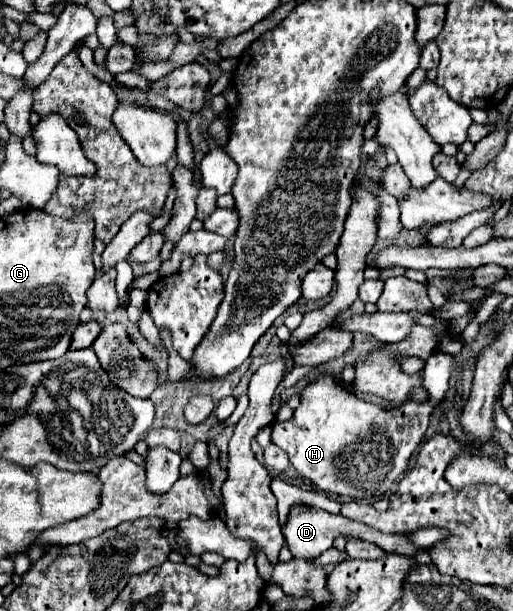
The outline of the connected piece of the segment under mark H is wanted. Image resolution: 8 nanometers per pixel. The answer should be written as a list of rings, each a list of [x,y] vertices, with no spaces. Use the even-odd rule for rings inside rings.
[[[435,352],[426,361],[424,368],[424,387],[428,391],[429,399],[422,403],[404,404],[394,410],[392,408],[384,410],[376,404],[364,402],[358,396],[354,396],[350,390],[346,390],[336,376],[322,374],[300,390],[300,404],[294,410],[292,418],[286,422],[276,422],[272,426],[272,442],[282,450],[286,450],[298,474],[308,478],[322,492],[338,494],[344,498],[356,498],[356,500],[386,494],[400,480],[398,476],[404,476],[412,452],[418,448],[418,444],[426,434],[428,418],[432,410],[444,400],[449,389],[449,379],[456,369],[457,364],[451,355]]]

